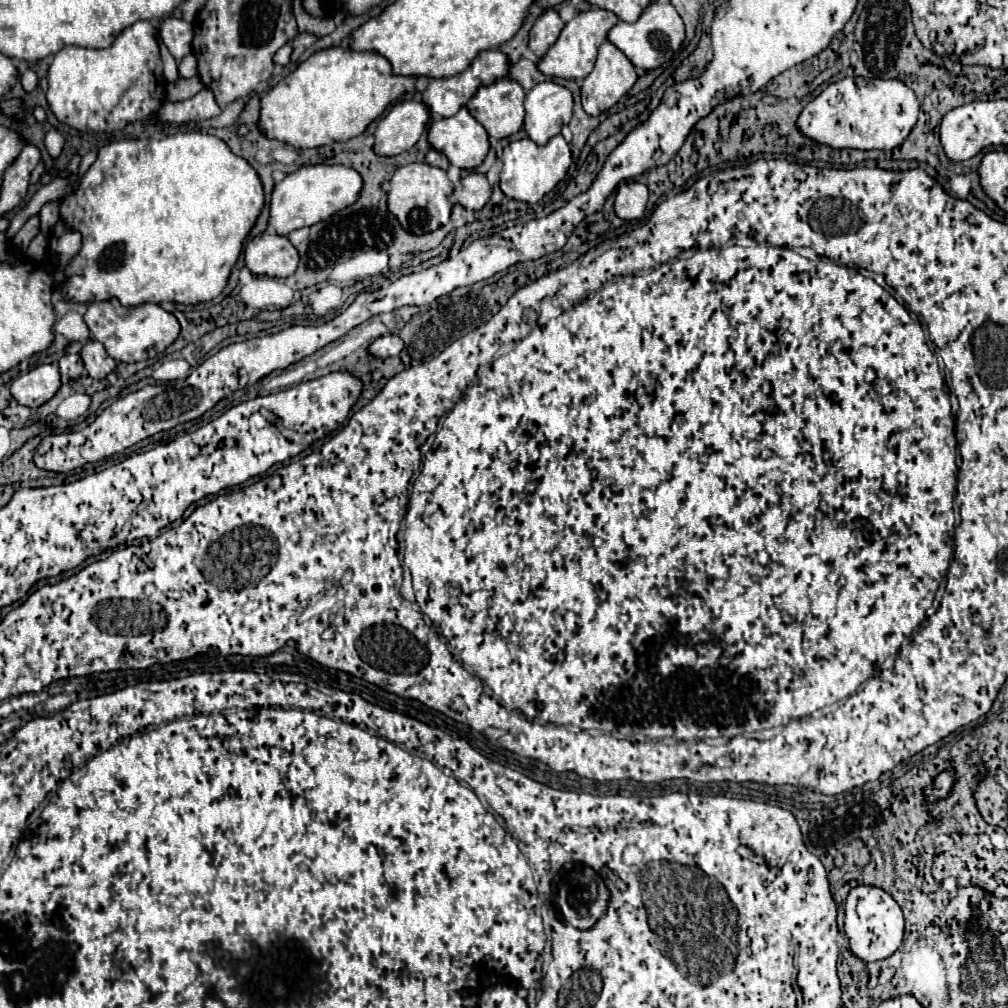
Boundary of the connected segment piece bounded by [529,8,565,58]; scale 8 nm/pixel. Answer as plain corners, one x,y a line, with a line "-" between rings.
549,8
545,10
533,24
531,32
529,32
529,48
537,54
537,58
541,58
547,48
559,38
559,32
563,28
563,20
559,18
557,10

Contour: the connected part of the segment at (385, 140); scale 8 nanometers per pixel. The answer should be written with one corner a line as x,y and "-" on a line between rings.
407,100
395,104
377,124
375,154
397,156
413,148
429,122
429,110
423,102

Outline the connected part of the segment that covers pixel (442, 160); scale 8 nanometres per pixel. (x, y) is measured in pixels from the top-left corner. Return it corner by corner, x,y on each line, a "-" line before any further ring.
433,148
427,152
425,162
431,164
431,166
437,166
437,168
441,168
441,170
447,170
447,168
449,168
449,160
447,160
447,156
445,156
443,152
439,152
439,150
433,150

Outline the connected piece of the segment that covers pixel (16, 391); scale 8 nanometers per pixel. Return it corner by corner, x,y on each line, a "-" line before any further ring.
41,364
29,370
27,374
19,376
11,384
11,394
19,404
39,408
41,404
55,396
59,386
61,386
59,368
55,368
53,364

